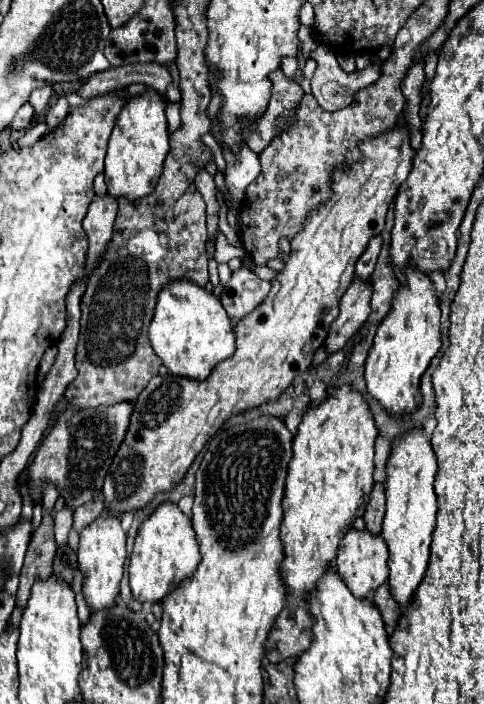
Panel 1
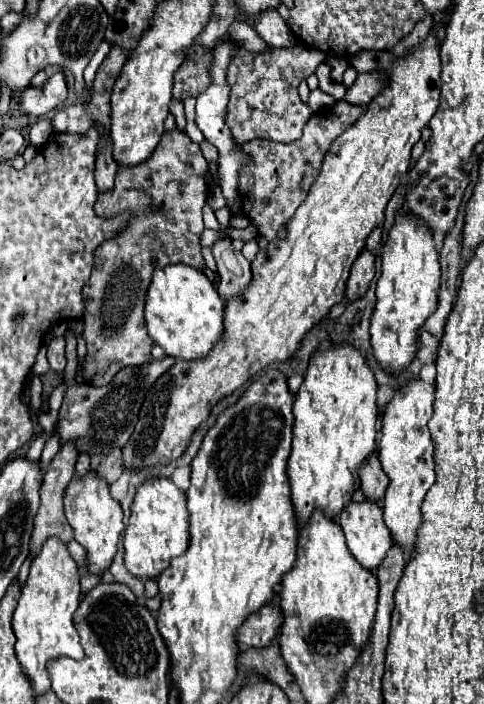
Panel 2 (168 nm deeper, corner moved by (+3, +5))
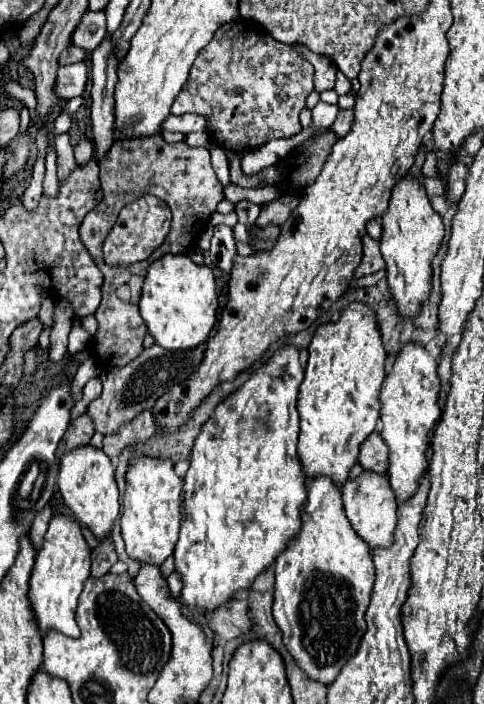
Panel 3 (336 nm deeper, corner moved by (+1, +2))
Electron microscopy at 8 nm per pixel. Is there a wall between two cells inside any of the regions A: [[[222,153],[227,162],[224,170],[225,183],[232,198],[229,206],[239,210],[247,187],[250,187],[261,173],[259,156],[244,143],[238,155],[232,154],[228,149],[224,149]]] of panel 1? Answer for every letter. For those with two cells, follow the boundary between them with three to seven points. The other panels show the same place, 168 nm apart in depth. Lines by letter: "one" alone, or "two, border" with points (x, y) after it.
A: one

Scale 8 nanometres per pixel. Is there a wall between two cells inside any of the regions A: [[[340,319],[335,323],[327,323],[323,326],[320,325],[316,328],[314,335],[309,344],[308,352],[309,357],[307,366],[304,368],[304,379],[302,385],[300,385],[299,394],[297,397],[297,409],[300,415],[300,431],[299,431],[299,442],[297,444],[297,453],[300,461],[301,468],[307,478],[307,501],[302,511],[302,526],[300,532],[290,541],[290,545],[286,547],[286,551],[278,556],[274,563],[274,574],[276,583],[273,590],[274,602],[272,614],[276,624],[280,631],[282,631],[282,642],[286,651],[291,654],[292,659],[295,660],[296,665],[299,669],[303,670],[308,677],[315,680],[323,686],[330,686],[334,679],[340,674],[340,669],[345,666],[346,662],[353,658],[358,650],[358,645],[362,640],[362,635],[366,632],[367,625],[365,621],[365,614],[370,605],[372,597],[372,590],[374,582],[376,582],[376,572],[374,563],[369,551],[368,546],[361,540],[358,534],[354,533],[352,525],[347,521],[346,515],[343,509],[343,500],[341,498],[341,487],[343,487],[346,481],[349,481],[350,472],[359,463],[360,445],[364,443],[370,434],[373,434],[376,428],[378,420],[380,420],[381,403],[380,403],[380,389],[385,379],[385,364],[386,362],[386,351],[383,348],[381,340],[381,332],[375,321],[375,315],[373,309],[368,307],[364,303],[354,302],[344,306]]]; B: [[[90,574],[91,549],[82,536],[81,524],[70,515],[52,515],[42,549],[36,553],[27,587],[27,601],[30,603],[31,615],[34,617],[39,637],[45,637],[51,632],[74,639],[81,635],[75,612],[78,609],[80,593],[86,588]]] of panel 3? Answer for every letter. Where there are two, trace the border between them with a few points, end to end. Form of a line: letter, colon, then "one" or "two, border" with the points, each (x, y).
A: two, border (307, 481), (314, 477), (326, 476), (340, 487)
B: one

